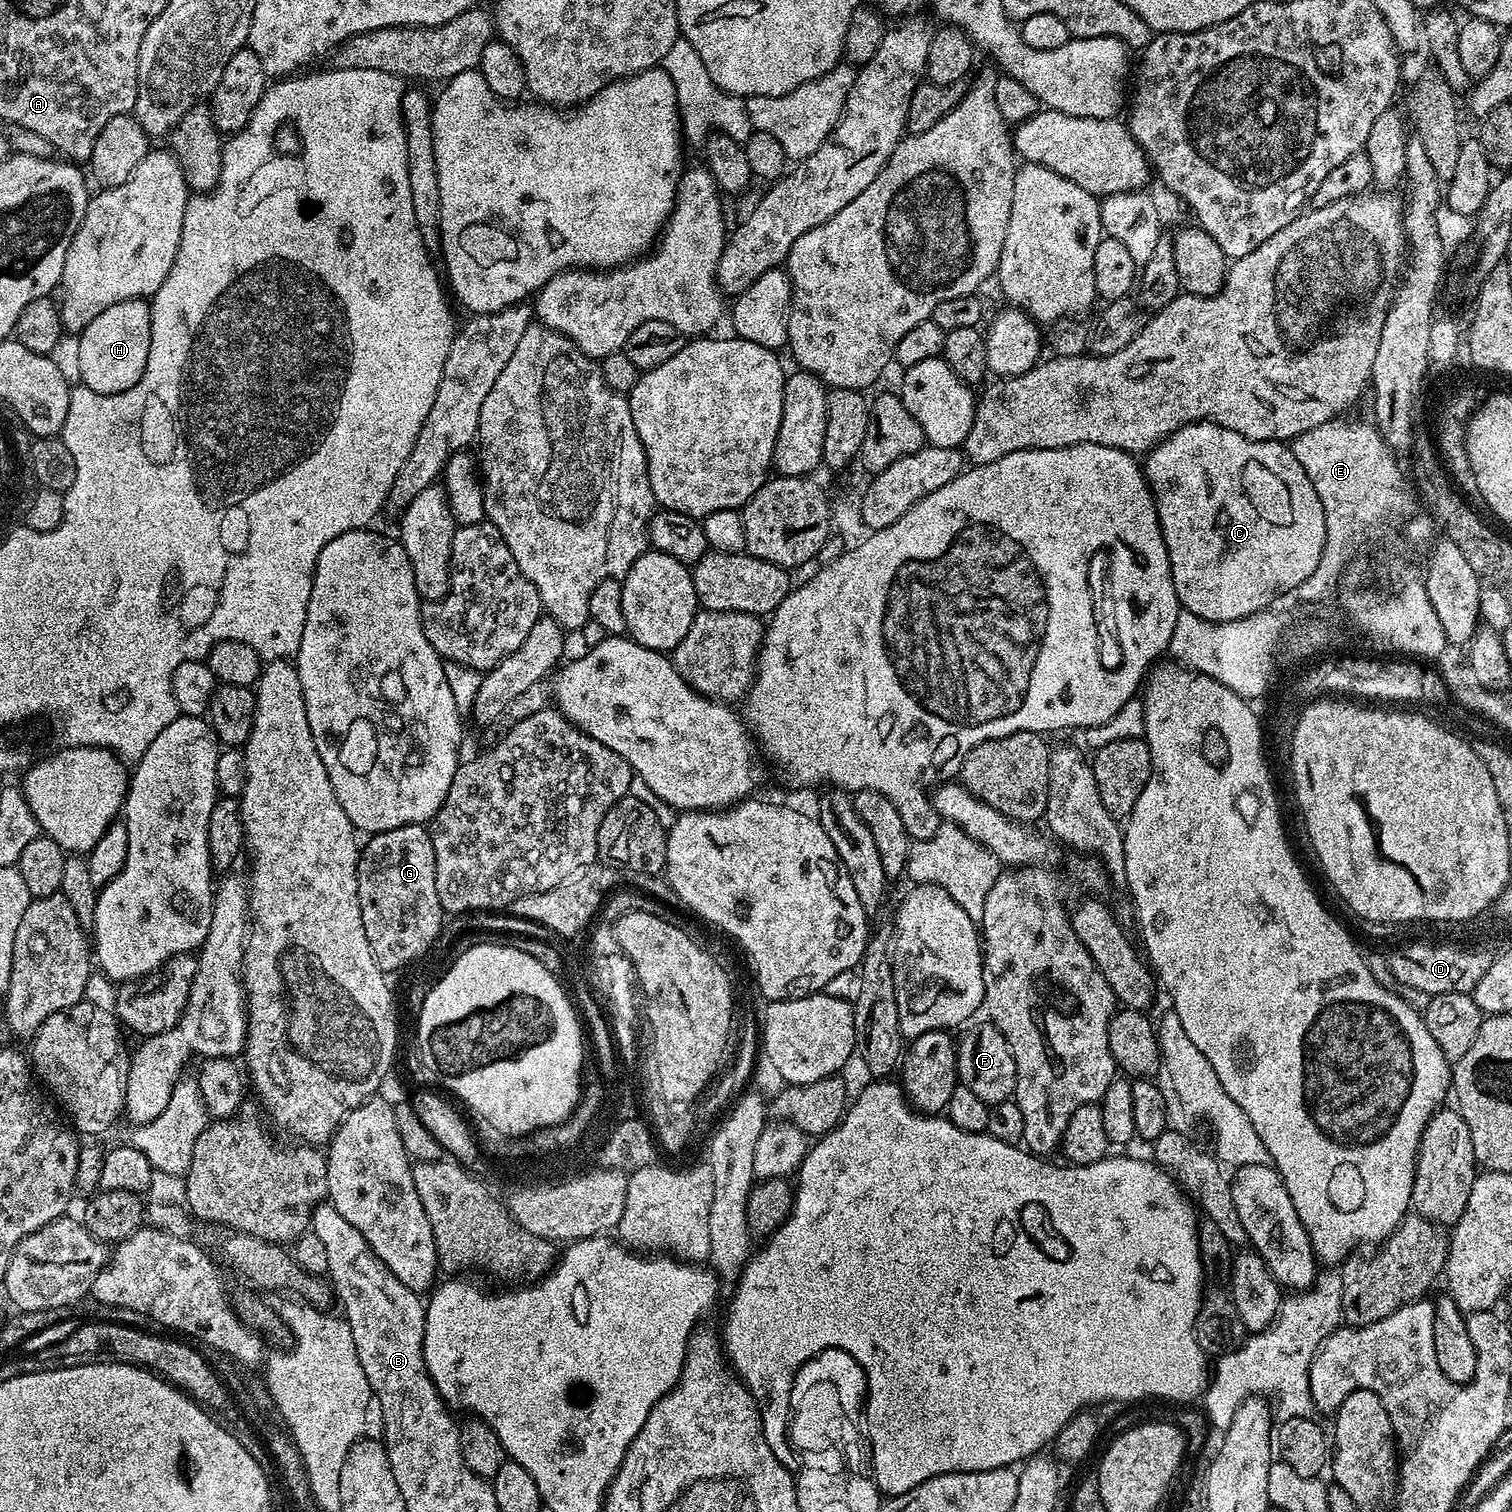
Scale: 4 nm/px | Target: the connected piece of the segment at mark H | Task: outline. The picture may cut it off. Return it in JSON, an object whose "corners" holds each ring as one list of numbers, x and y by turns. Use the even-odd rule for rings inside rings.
{"corners":[[147,299,127,300,102,310,94,322,79,333,76,344,76,368,80,371,79,383,103,396,122,394,142,378,150,358,152,333,152,306]]}

